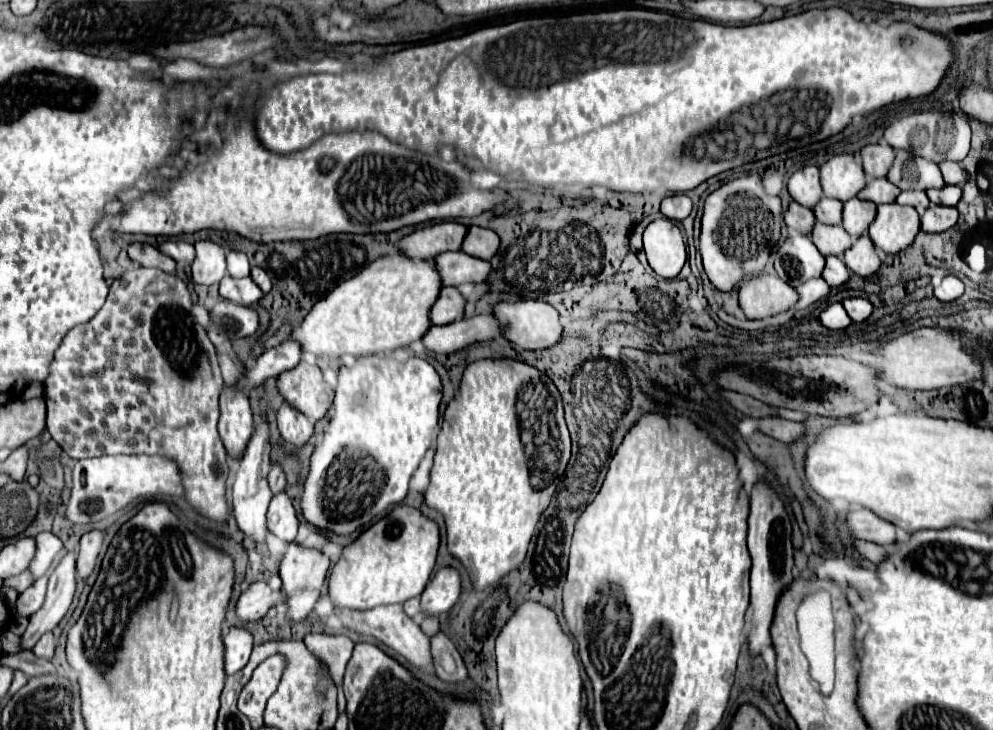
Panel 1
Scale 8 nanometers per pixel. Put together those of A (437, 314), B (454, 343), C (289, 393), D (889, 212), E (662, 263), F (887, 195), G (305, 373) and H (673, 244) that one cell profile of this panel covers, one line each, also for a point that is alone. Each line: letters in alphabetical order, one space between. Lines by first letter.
A
B
C G
D
E H
F

